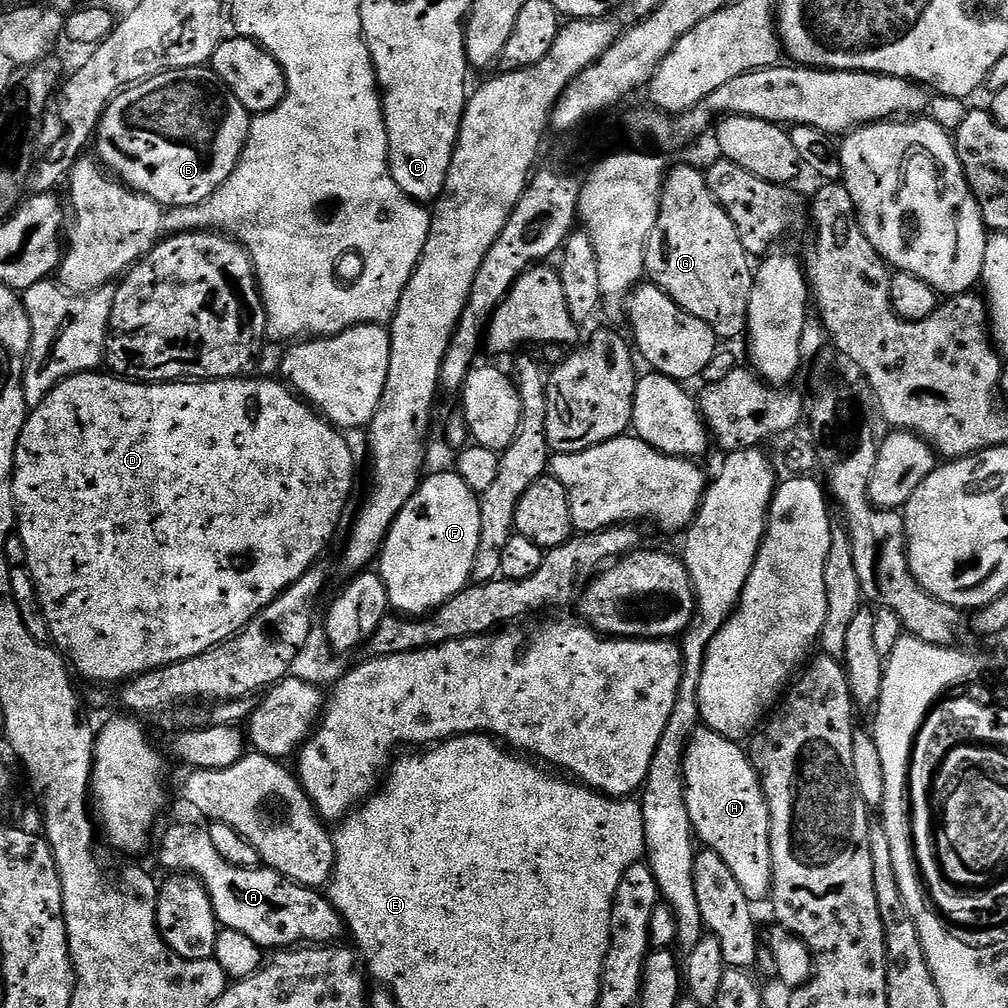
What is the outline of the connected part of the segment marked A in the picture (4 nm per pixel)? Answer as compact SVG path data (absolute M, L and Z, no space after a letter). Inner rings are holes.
M176 824L173 828L168 828L164 832L164 837L160 840L160 864L164 868L169 868L167 871L172 874L187 874L194 876L196 879L204 883L204 889L210 894L210 902L214 906L214 914L216 922L221 928L229 928L230 930L238 930L242 934L246 934L253 942L258 942L258 946L265 950L283 950L293 946L300 946L307 942L309 945L330 944L339 941L345 935L346 929L344 920L338 914L338 910L332 903L329 902L327 895L321 894L317 889L307 888L301 884L296 884L292 880L287 880L282 874L278 874L274 870L266 867L259 868L239 868L230 862L226 862L226 858L222 858L222 854L218 854L218 850L214 850L214 842L210 842L210 834L207 827L199 828L196 824Z

